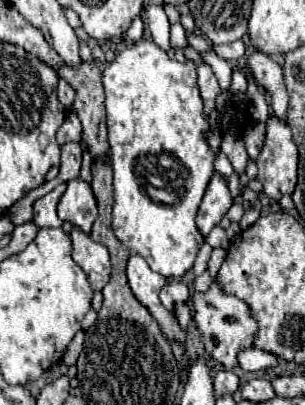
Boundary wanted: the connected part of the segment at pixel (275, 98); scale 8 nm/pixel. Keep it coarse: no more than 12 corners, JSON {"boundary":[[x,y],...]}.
{"boundary":[[264,52],[250,56],[250,70],[266,90],[278,120],[286,120],[288,92],[280,64]]}

